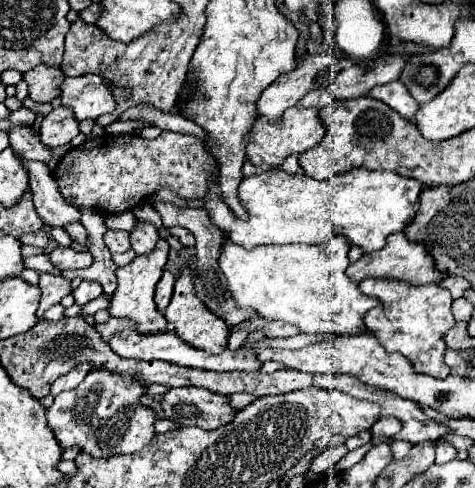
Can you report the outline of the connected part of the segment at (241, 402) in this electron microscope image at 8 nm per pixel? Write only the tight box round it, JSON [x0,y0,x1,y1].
[228,394,256,410]

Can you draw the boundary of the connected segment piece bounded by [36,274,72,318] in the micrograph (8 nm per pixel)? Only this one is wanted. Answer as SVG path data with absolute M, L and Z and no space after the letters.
M40 274L40 290L42 290L42 298L40 298L40 308L36 312L38 318L42 318L42 314L58 304L62 298L72 294L72 286L70 280L64 276L54 276L54 274Z

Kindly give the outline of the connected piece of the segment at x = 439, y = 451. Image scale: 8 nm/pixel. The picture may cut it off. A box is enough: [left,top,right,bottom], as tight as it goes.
[436,442,456,464]

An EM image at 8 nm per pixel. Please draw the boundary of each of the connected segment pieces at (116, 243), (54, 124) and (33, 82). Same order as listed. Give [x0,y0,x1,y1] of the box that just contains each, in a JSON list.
[[104,230,130,254],[40,106,80,148],[24,66,66,102]]

